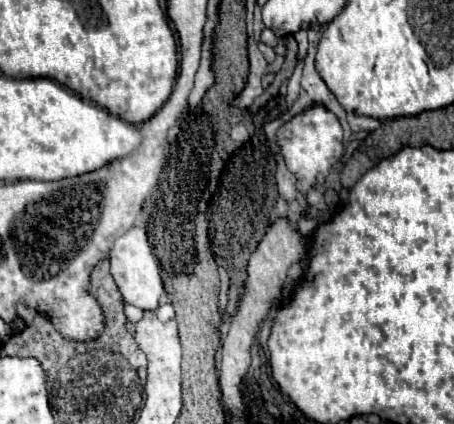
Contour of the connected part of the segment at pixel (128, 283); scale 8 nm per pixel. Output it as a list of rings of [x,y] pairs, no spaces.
[[[147,226],[143,228],[131,228],[127,234],[115,240],[115,246],[111,248],[111,274],[115,278],[115,284],[127,304],[133,304],[147,310],[157,310],[163,302],[175,302],[175,298],[169,298],[169,294],[163,290],[163,276],[161,276],[161,262],[157,258],[155,248],[151,246],[151,238],[147,234]]]

